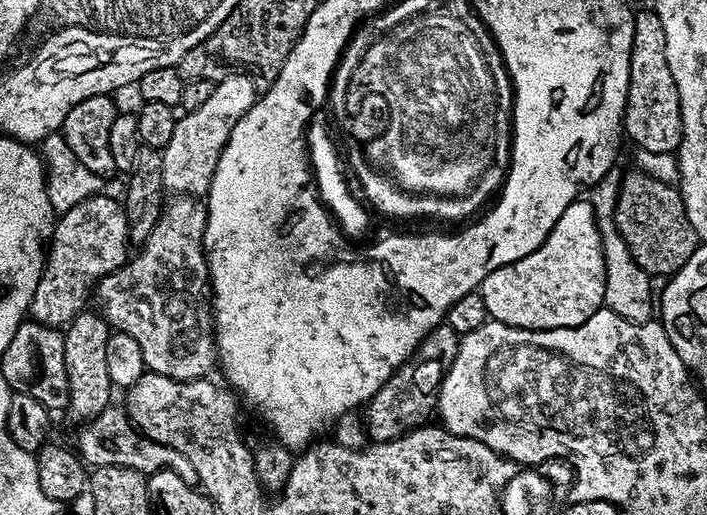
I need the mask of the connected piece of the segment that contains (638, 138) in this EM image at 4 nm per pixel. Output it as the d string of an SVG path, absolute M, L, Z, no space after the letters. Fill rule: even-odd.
M654 10L635 13L632 21L634 38L622 128L637 149L675 153L680 146L680 103L674 74L670 74L670 62L666 62L666 30Z

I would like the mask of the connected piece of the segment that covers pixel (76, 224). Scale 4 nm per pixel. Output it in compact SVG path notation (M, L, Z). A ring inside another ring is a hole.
M97 194L78 202L70 210L59 213L50 233L50 247L46 252L44 272L34 290L31 319L37 324L49 324L63 329L73 318L85 311L96 281L118 270L130 259L128 219L124 205L112 196Z

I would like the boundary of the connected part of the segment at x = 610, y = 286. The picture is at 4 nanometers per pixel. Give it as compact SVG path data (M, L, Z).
M610 170L605 176L599 177L590 188L592 191L590 203L596 209L596 224L600 227L602 250L606 262L604 307L609 308L611 312L618 314L624 320L635 324L646 324L654 316L654 292L652 296L654 280L646 270L642 270L642 266L638 266L634 254L630 254L630 246L626 246L626 238L622 238L616 225L616 200L620 197L621 183L621 173Z

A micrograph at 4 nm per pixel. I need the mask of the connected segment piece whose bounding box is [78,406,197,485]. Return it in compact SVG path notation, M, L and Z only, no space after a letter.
M109 406L102 410L102 414L87 421L80 432L80 448L78 455L85 465L102 467L114 466L128 467L144 474L145 477L153 476L156 472L173 472L182 478L182 482L190 485L197 483L196 471L191 462L184 455L178 454L170 446L162 446L162 442L154 442L146 438L136 429L136 425L128 418L128 413L123 407Z

